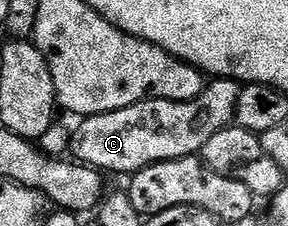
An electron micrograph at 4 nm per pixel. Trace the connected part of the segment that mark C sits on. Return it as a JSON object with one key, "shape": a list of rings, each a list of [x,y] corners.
{"shape":[[[213,78],[204,85],[201,96],[188,102],[146,98],[137,104],[129,104],[129,108],[117,108],[104,114],[88,114],[80,121],[83,123],[76,128],[75,135],[71,138],[71,150],[84,166],[93,166],[100,172],[112,170],[113,173],[124,176],[135,174],[149,164],[194,158],[203,151],[205,144],[209,144],[211,137],[217,136],[217,132],[234,123],[240,89],[240,83],[234,79]]]}

